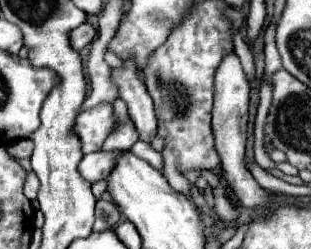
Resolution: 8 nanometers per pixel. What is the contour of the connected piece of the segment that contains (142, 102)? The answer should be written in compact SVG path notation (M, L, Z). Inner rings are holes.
M126 58L122 62L124 62L122 68L112 68L110 78L118 88L118 98L124 100L128 106L128 116L132 118L140 132L140 140L150 142L150 138L156 134L152 98L144 82L138 78L138 64L134 62L134 58Z

